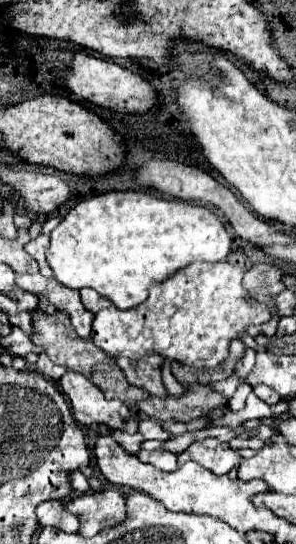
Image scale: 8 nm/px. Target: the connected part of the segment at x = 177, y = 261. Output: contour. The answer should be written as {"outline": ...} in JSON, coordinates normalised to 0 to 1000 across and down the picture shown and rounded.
{"outline":[[[429,349],[321,357],[247,379],[172,426],[159,482],[213,526],[314,529],[389,563],[449,566],[497,548],[510,522],[652,478],[760,478],[774,456],[780,434],[713,382]]]}

